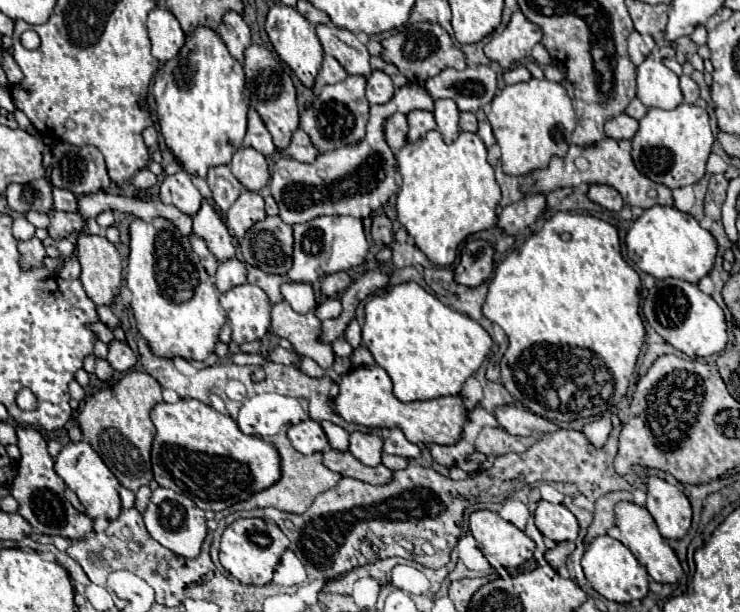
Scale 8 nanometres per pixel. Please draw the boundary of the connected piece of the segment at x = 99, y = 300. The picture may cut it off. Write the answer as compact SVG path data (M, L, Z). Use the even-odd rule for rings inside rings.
M80 232L76 238L76 258L82 266L82 286L94 304L110 306L120 288L122 268L116 246L106 236Z

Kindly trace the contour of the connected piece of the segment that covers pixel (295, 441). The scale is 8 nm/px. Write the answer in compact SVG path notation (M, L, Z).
M304 420L296 426L292 426L288 430L288 438L290 438L292 446L302 454L326 452L330 448L326 434L316 420Z

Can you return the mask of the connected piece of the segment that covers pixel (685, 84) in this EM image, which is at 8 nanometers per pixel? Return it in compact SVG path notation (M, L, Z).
M682 74L682 76L680 76L680 88L682 88L682 94L684 94L684 102L694 104L694 102L698 100L700 90L698 90L696 82L694 82L690 76L686 76L686 74Z

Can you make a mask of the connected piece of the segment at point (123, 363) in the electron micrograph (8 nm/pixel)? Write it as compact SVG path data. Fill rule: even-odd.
M112 340L108 344L108 358L110 366L118 372L128 372L134 364L136 364L136 354L132 352L132 348L126 344L126 342L120 342L120 340Z

